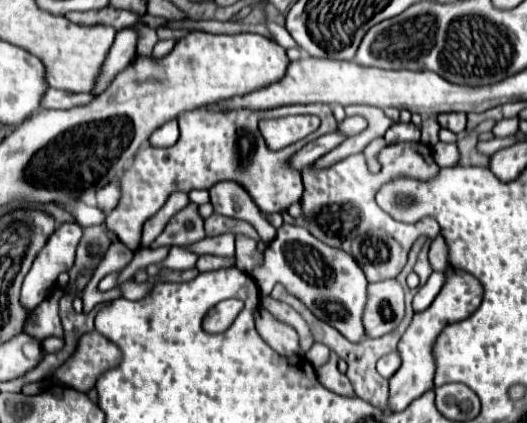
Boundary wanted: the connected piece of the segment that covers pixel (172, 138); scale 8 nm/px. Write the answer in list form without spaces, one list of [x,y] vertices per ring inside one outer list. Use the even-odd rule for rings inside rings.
[[[170,120],[164,124],[164,128],[158,128],[152,136],[150,136],[150,146],[158,146],[158,148],[166,148],[172,146],[178,140],[178,122]]]

